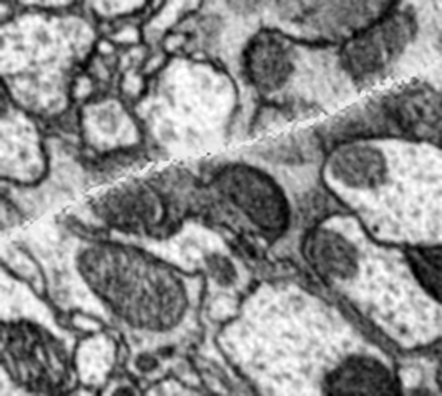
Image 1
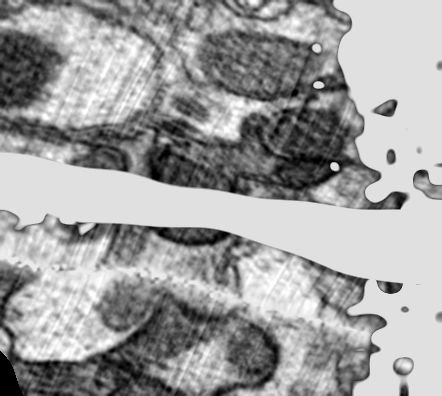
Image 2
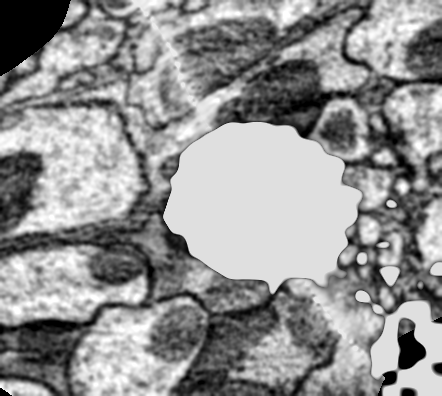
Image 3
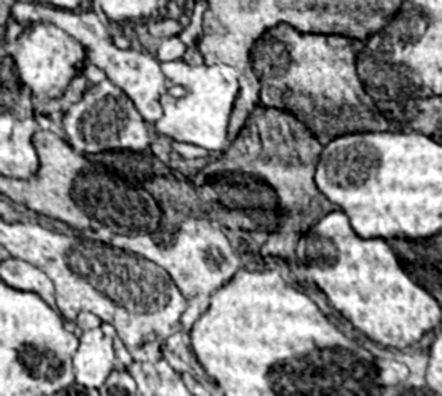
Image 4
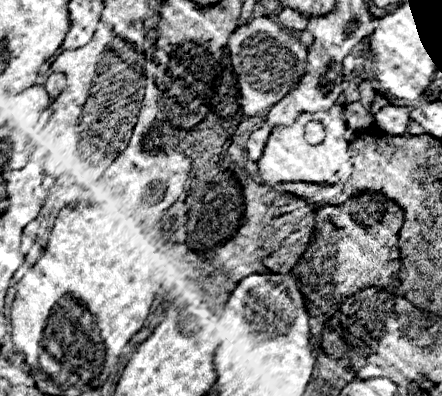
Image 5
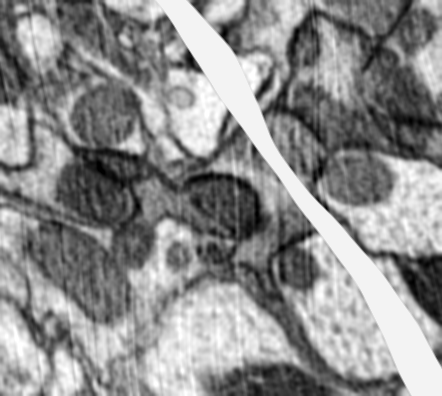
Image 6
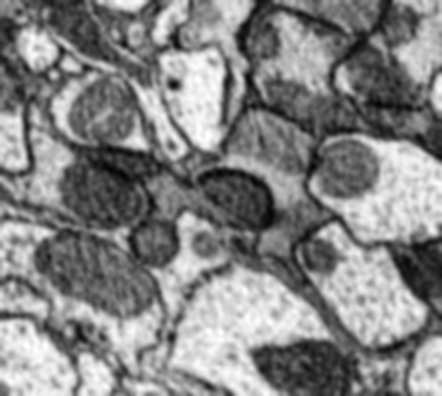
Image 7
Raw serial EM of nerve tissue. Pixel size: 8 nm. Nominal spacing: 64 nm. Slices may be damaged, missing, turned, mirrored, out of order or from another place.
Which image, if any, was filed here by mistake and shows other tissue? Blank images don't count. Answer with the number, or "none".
none

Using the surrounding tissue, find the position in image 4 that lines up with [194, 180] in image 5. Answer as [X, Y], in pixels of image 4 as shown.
[211, 215]

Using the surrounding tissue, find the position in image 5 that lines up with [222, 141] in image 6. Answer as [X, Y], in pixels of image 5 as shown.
[280, 184]

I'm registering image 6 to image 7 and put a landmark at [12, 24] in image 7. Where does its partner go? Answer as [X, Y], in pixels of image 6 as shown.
[15, 11]

